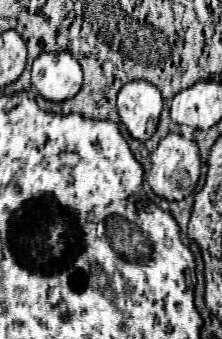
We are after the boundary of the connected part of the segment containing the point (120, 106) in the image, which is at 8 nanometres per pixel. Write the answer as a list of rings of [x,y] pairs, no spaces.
[[[129,81],[117,95],[117,111],[133,139],[147,141],[149,119],[157,121],[163,107],[161,93],[149,81]]]

